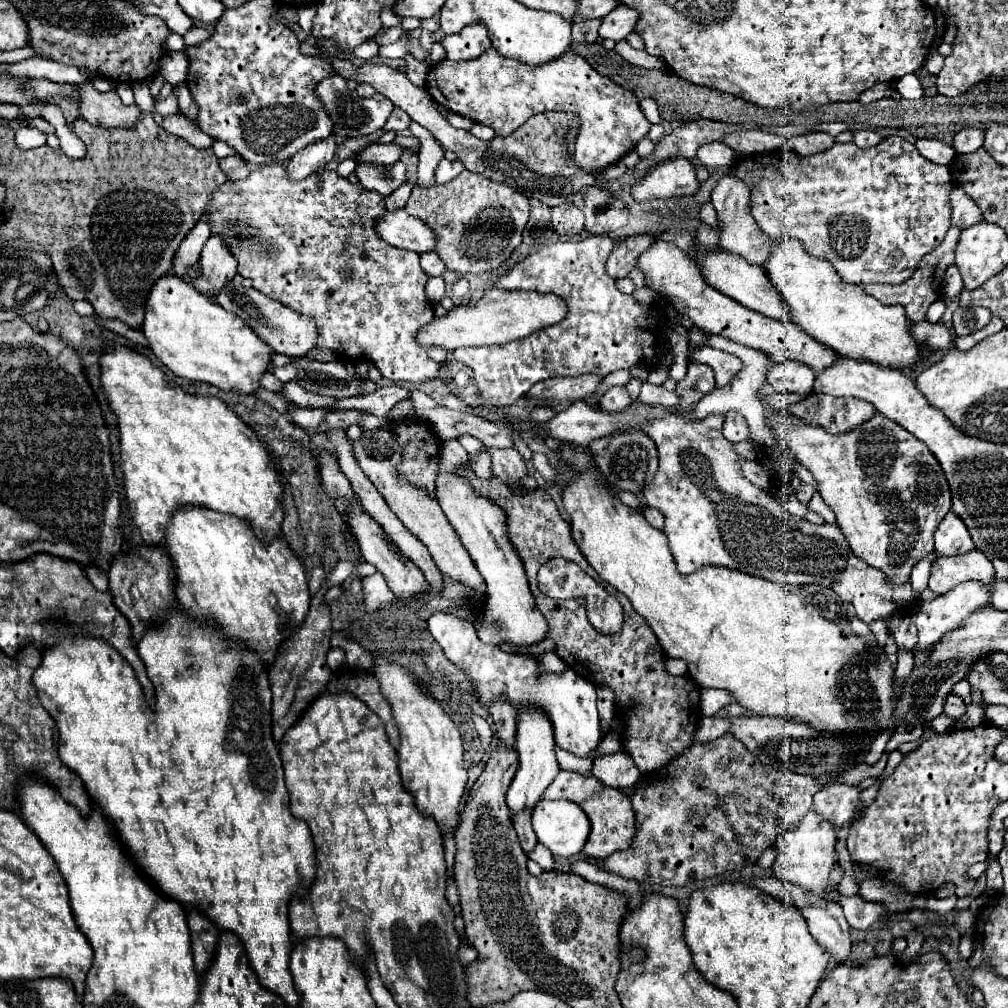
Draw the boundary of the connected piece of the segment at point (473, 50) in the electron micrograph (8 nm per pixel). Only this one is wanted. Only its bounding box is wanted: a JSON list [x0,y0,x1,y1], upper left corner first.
[444,24,492,60]

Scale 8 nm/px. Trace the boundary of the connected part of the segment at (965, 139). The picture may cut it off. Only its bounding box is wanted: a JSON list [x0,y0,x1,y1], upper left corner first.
[952,128,984,154]

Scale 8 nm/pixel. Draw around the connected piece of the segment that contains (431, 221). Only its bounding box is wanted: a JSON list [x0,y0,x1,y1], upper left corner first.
[406,170,528,274]

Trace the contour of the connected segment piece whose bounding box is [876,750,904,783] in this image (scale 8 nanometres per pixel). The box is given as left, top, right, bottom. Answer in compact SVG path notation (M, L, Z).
M895 750L888 756L887 764L884 769L884 772L876 780L877 783L883 781L886 777L892 774L896 766L904 759L904 756L898 751Z

